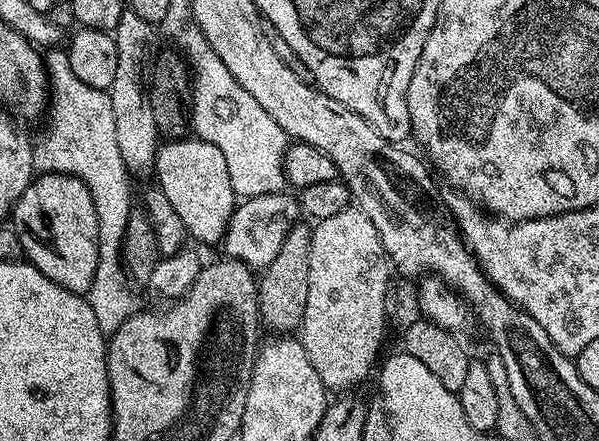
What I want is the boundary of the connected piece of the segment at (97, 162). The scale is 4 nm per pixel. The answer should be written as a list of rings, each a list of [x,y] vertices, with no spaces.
[[[62,49],[45,52],[46,78],[48,80],[48,116],[46,132],[36,139],[35,164],[54,163],[53,170],[63,175],[74,175],[92,193],[92,205],[96,213],[98,230],[98,260],[96,273],[88,292],[90,308],[96,313],[96,321],[103,335],[109,337],[136,314],[134,291],[131,280],[122,265],[124,229],[128,229],[131,172],[120,157],[120,144],[116,141],[116,116],[112,113],[109,91],[101,91],[86,85],[72,73],[72,61]]]

